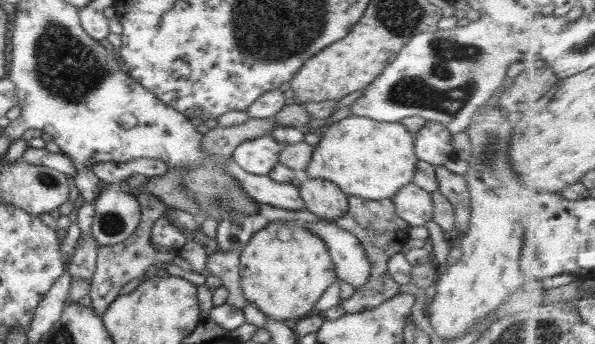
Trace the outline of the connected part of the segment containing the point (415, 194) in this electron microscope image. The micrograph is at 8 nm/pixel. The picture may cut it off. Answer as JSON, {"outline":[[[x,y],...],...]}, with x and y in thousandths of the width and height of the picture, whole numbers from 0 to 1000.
{"outline":[[[696,532],[679,538],[657,576],[664,596],[664,616],[687,657],[713,660],[728,637],[729,587],[713,549],[699,544]]]}

